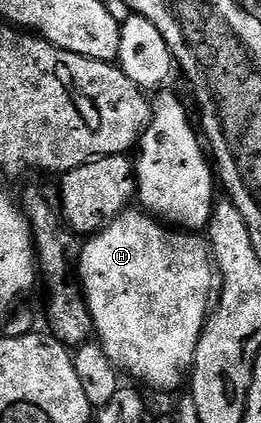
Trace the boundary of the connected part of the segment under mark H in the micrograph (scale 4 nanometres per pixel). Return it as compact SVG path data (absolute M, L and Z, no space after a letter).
M129 208L101 226L81 245L78 273L84 298L88 301L90 308L95 337L98 339L100 347L106 352L108 359L116 365L117 371L123 372L125 375L128 373L130 377L137 378L138 381L145 382L146 385L153 386L156 390L172 390L183 378L185 381L186 375L191 371L198 340L204 331L204 323L208 321L210 303L214 298L214 259L209 243L199 233L181 232L175 228L169 228L143 209Z

